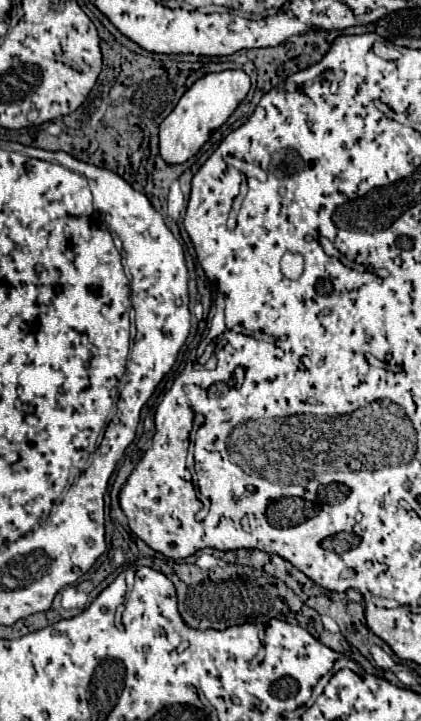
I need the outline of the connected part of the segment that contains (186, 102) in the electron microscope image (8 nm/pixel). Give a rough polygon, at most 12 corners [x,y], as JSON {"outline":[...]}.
{"outline":[[240,69],[200,77],[160,123],[160,155],[188,161],[242,103]]}

